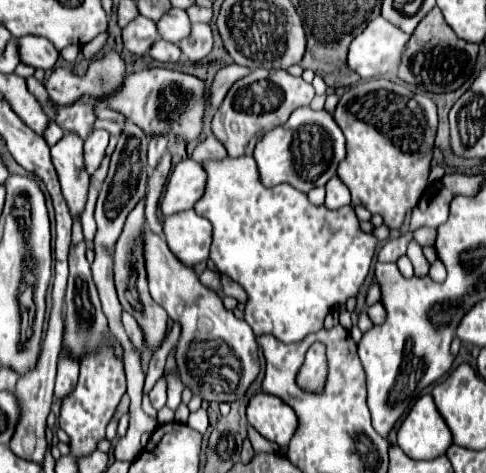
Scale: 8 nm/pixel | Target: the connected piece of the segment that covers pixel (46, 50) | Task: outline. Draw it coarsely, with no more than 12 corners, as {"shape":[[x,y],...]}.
{"shape":[[23,36],[19,42],[21,62],[49,70],[59,50],[49,40]]}

